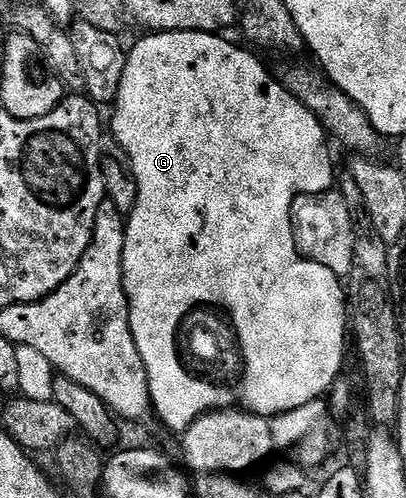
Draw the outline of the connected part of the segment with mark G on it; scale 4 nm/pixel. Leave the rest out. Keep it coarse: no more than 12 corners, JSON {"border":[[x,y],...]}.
{"border":[[211,31],[127,52],[128,320],[155,418],[188,379],[176,319],[226,300],[239,406],[323,400],[341,276],[296,250],[324,124]]}

